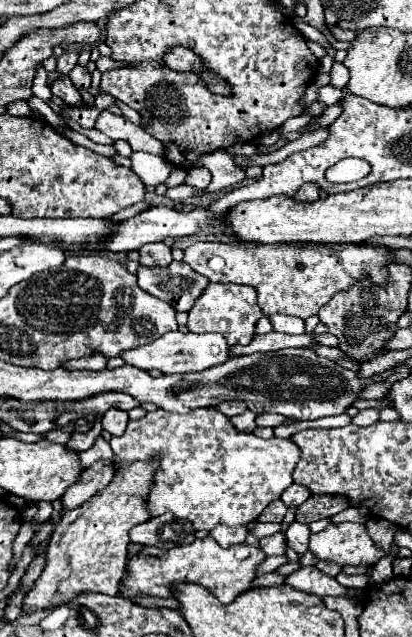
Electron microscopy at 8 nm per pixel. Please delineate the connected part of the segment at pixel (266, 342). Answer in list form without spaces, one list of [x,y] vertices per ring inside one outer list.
[[[270,331],[266,335],[256,335],[254,341],[246,347],[234,349],[234,355],[248,355],[248,353],[260,353],[260,351],[278,351],[278,349],[286,349],[286,347],[308,347],[314,345],[312,335],[302,333],[302,335],[286,335],[286,333],[278,333],[278,331]]]

